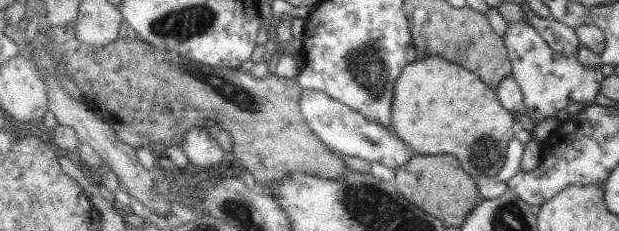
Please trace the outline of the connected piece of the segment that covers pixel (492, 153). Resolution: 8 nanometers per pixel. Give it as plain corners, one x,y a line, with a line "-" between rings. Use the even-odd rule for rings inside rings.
440,56
405,66
395,86
394,130
418,154
454,154
474,178
497,177
506,162
517,124
502,105
497,91
476,72

